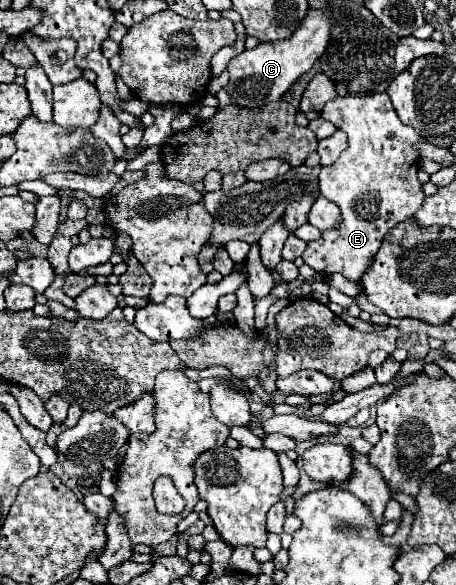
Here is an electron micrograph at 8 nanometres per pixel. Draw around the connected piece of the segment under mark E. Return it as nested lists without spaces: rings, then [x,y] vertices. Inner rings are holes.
[[[387,94],[363,98],[339,96],[325,104],[321,118],[333,122],[349,136],[349,148],[335,164],[319,172],[321,194],[341,208],[343,220],[337,230],[323,232],[319,240],[307,244],[303,262],[319,274],[329,276],[339,272],[347,280],[359,282],[365,274],[367,260],[379,250],[385,234],[399,222],[411,218],[425,200],[417,178],[419,158],[415,158],[415,150],[411,150],[411,144],[423,142],[423,138],[397,118]]]

